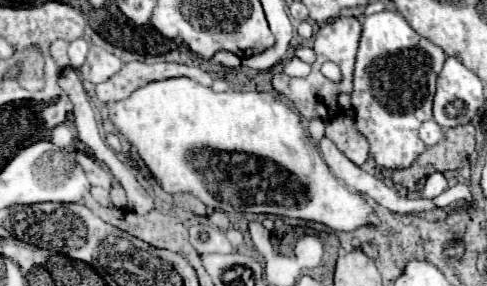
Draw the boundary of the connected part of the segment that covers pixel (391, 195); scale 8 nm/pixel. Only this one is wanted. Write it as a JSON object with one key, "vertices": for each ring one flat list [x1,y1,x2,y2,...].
{"vertices":[[324,137,318,143,318,149,320,149,326,165,330,167,330,171,332,171,332,175,336,179,340,179,348,189,372,197,382,207,386,207,386,209,390,209,394,213,400,213,400,215,406,215,406,213,422,213,422,211,434,209,432,201,428,201,428,199,410,201,404,195,394,193,394,189,390,189,384,181,368,175,358,165,354,165,330,139]]}

